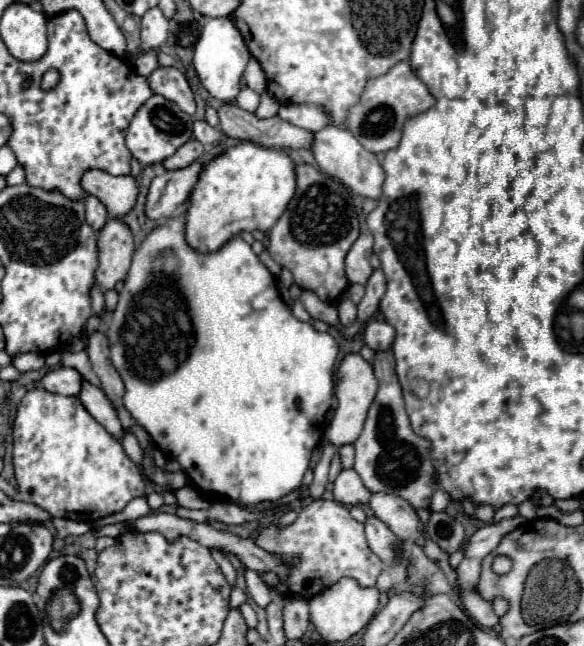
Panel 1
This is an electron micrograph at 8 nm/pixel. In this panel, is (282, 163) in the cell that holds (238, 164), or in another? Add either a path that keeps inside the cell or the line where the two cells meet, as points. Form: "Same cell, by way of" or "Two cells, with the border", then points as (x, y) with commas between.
Same cell, by way of (244, 167), (259, 160)

